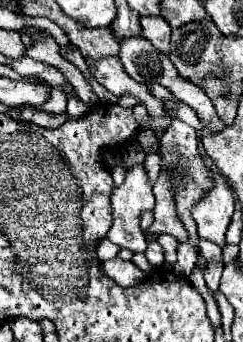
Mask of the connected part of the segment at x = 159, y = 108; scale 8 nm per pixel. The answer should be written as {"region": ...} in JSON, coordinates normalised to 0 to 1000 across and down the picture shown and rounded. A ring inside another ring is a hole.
{"region":[[[432,167],[412,178],[354,173],[354,184],[379,219],[403,231],[403,243],[428,249],[461,278],[477,278],[477,284],[543,278],[543,284],[576,289],[609,313],[609,330],[626,348],[658,348],[658,342],[691,336],[683,307],[617,272],[601,243],[551,237],[477,167]]]}

